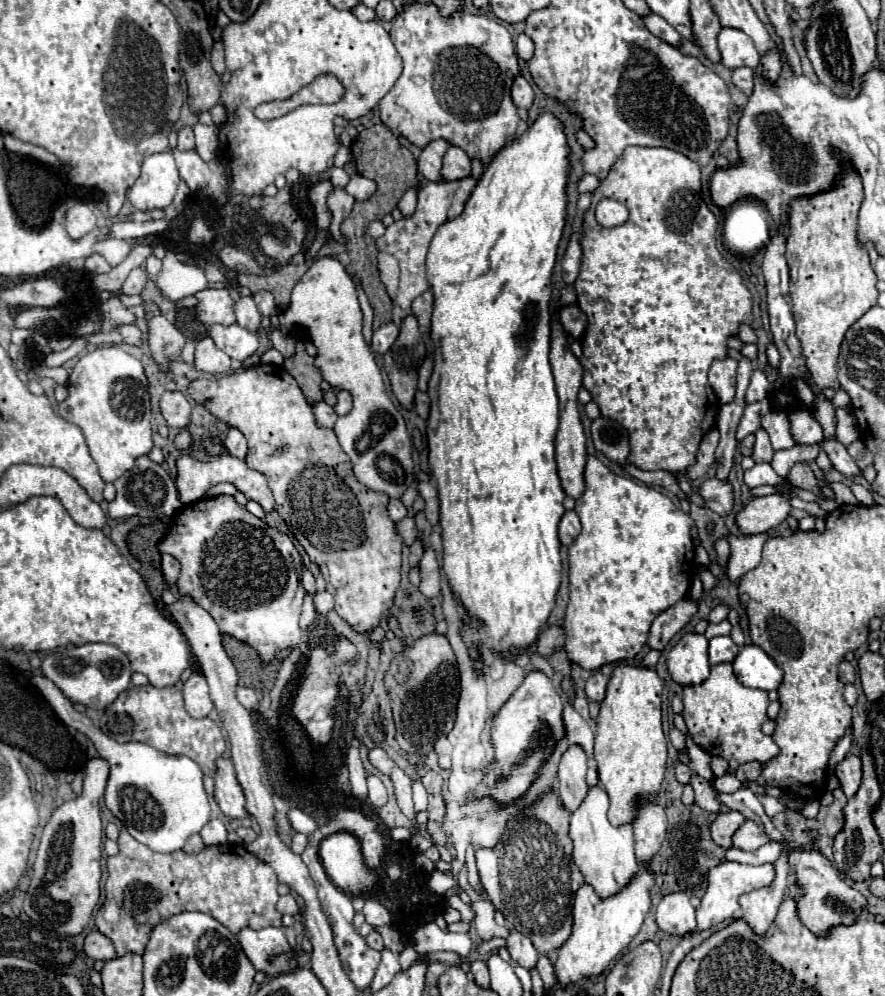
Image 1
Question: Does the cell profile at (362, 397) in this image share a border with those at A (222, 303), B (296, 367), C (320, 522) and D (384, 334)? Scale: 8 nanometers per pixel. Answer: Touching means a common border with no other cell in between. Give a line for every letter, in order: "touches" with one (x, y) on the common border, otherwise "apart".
A: apart
B: touches (317, 368)
C: touches (353, 470)
D: touches (372, 350)

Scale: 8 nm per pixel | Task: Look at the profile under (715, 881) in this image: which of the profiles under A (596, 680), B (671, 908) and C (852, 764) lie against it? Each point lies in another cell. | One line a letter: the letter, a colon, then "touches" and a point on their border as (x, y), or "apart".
A: apart
B: touches (695, 922)
C: apart

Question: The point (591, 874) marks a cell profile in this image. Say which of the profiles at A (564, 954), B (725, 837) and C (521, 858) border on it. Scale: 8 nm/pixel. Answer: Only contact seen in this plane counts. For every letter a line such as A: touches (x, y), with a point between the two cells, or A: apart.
A: touches (614, 893)
B: apart
C: touches (572, 850)

